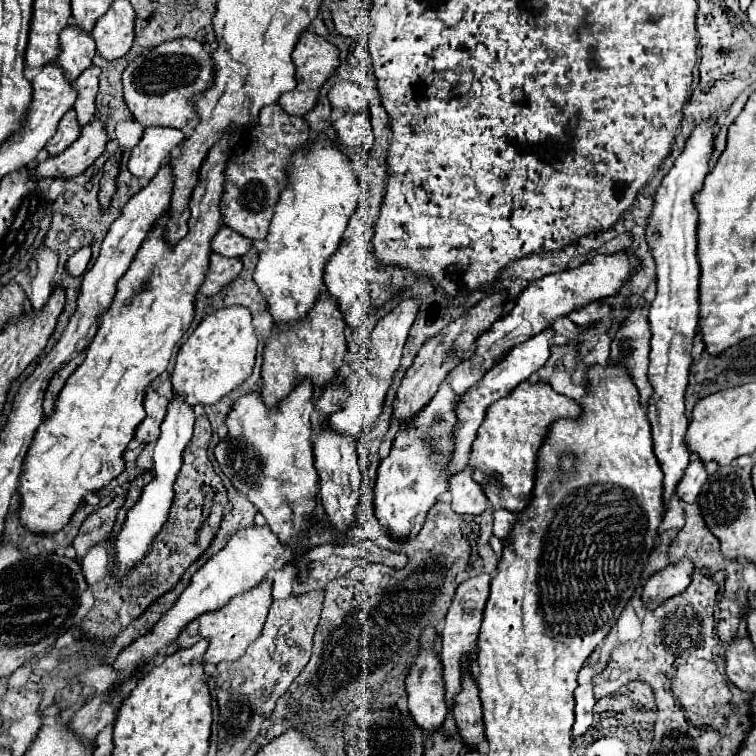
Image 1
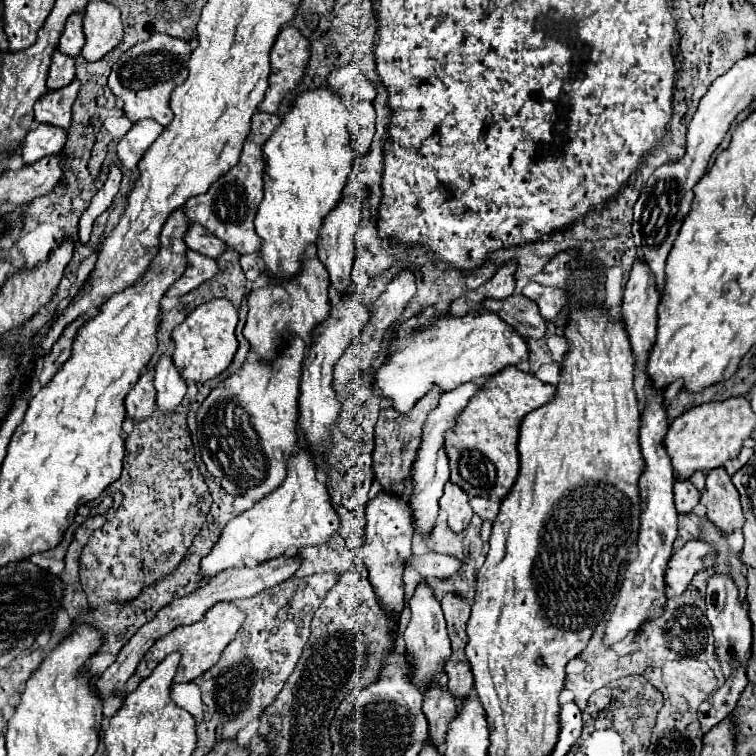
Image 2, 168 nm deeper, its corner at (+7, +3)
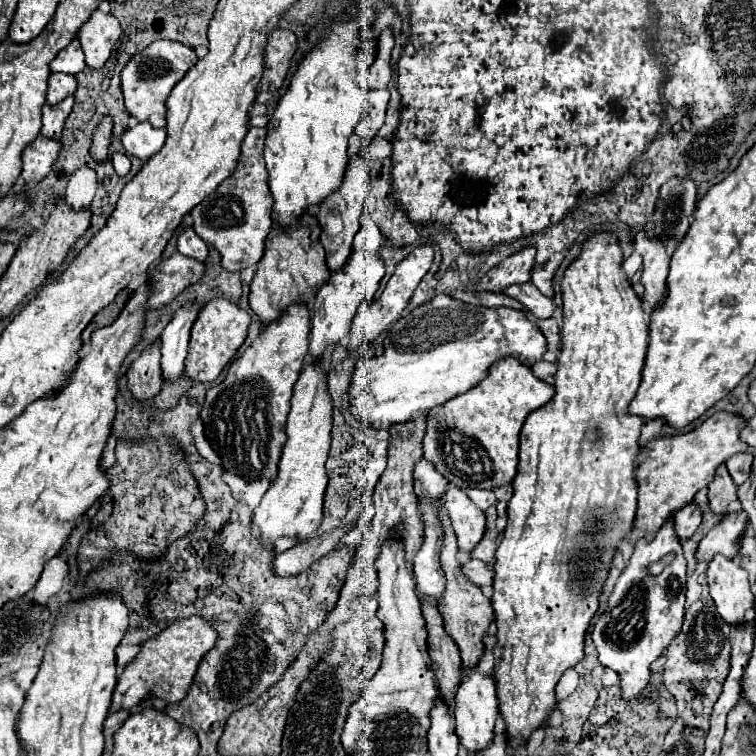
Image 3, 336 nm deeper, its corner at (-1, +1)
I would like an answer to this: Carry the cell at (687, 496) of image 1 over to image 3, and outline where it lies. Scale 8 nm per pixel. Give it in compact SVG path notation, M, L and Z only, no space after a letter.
M688 503L686 507L682 507L682 511L674 515L674 531L678 539L680 541L690 539L694 531L700 527L700 521L702 521L702 511L694 503Z

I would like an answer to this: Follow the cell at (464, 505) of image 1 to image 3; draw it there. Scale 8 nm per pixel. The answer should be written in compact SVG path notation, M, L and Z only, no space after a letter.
M450 489L444 495L444 507L452 519L462 555L470 555L486 533L486 515L470 501L462 489Z

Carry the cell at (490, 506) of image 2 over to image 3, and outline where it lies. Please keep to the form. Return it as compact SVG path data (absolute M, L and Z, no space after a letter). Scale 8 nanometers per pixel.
M466 489L466 495L474 501L474 505L482 511L486 511L488 507L492 507L498 499L494 495L494 491L488 491L488 489Z

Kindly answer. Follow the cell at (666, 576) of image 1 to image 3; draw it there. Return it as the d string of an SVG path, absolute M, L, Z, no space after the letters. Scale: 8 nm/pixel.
M730 511L724 519L700 541L696 557L700 561L710 561L714 555L722 553L728 559L734 559L740 551L740 537L748 525L748 515L744 511Z

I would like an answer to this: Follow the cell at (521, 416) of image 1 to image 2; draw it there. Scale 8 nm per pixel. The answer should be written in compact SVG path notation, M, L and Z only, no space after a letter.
M506 367L506 369L502 369L500 373L492 375L492 377L486 381L486 389L482 389L482 393L478 393L478 397L472 397L472 399L470 399L470 405L462 411L462 417L458 417L458 427L456 427L456 429L450 429L450 433L446 433L446 453L448 453L448 457L450 457L450 471L452 471L450 481L456 483L456 485L460 485L470 497L504 499L504 497L510 493L510 489L512 489L512 485L514 485L514 481L516 481L516 477L518 477L518 469L520 469L520 459L518 459L518 435L520 435L520 423L522 423L522 419L524 419L530 411L534 411L534 409L538 409L538 407L550 403L550 401L554 399L554 395L556 395L556 387L552 387L552 385L548 385L548 383L542 383L540 379L532 377L530 373L520 371L520 369L516 369L516 367Z

